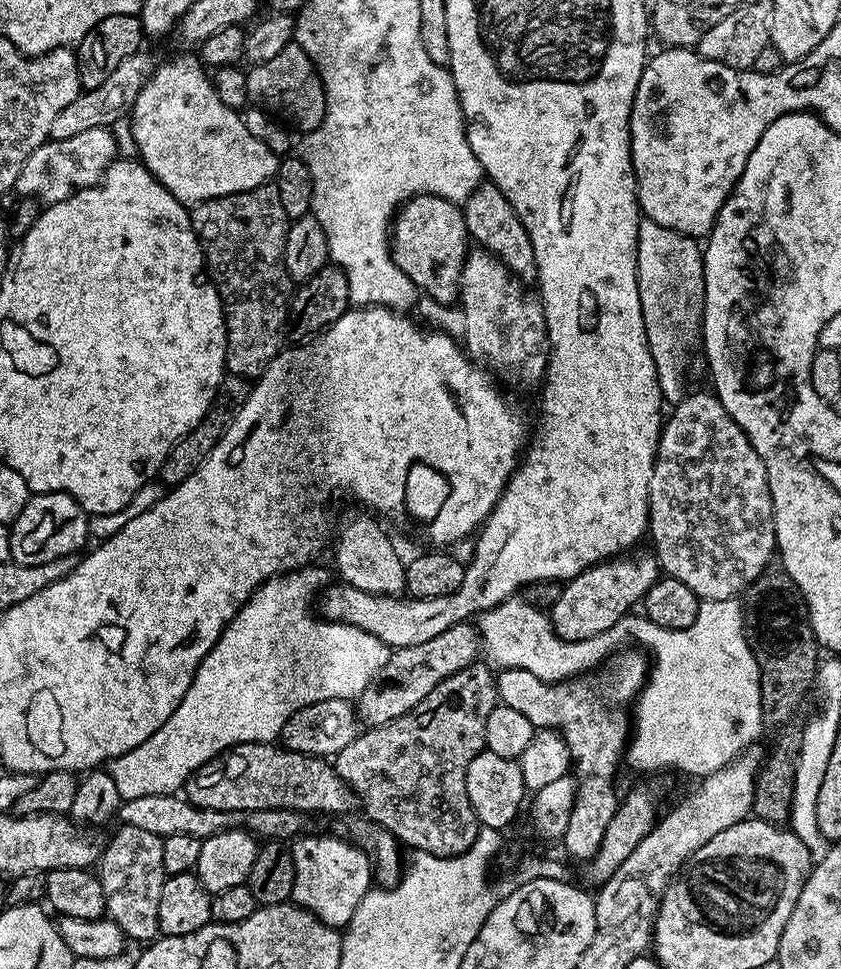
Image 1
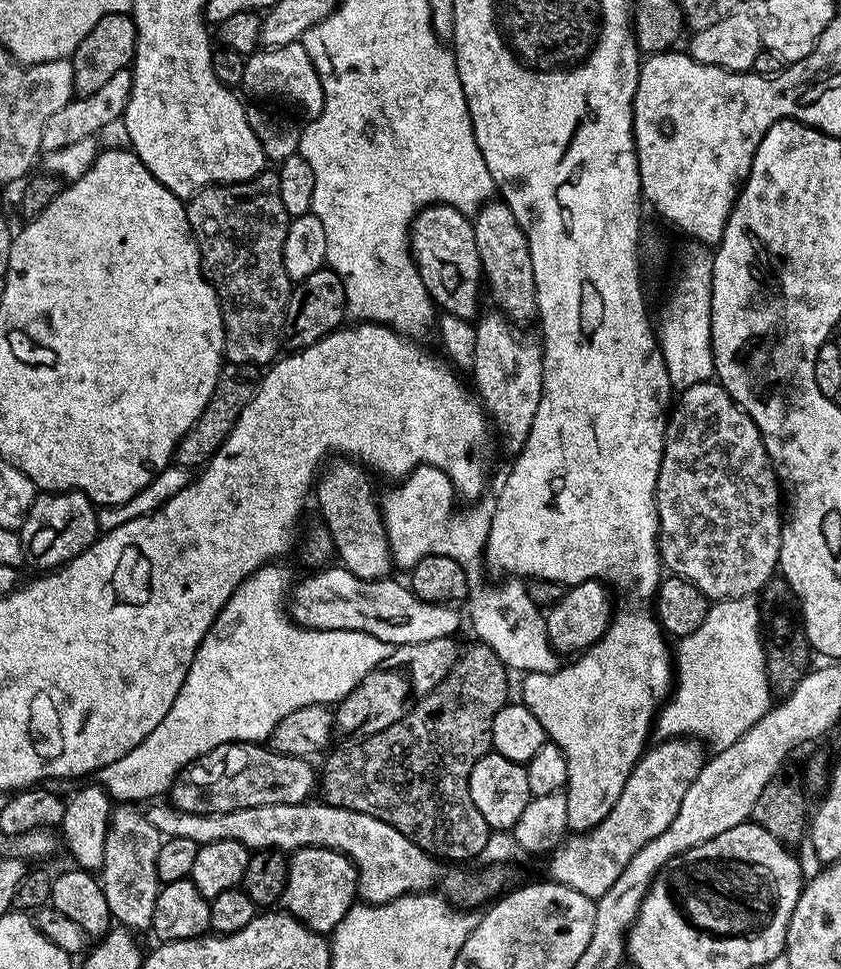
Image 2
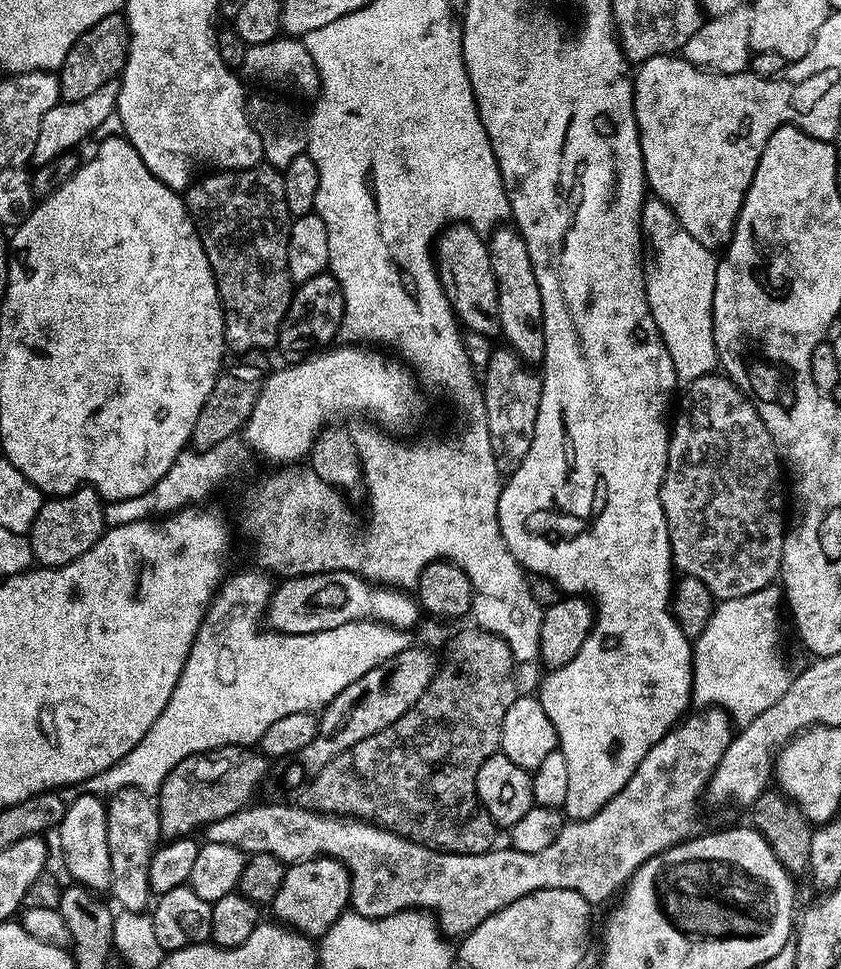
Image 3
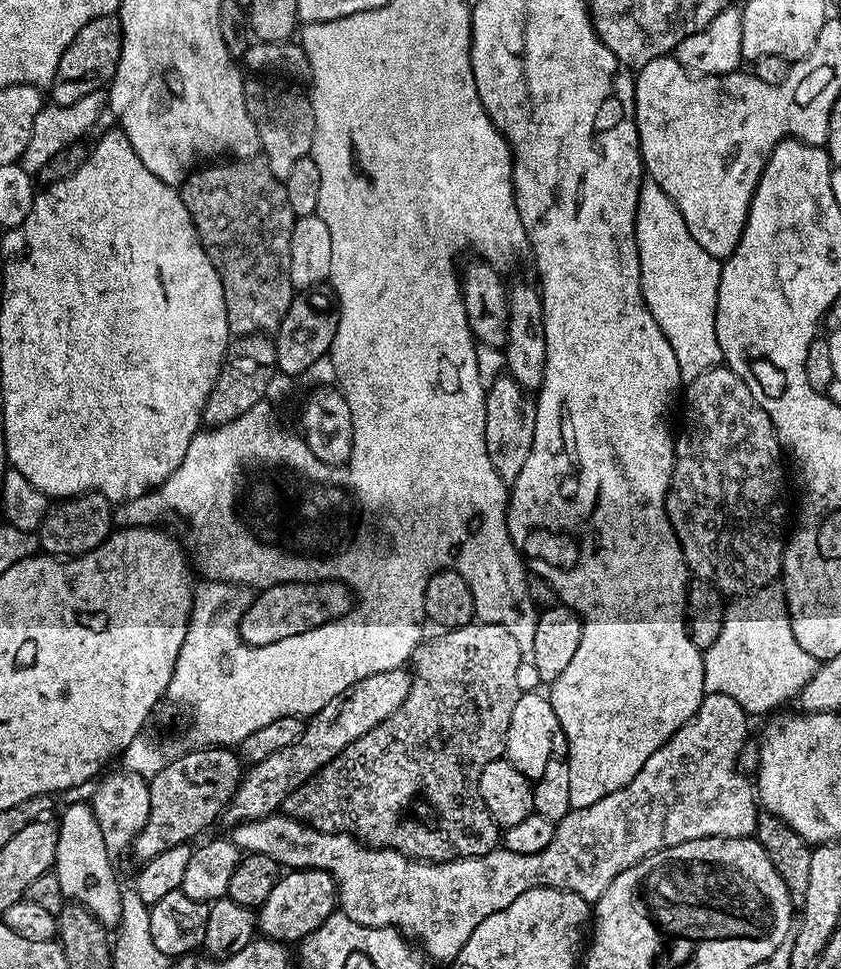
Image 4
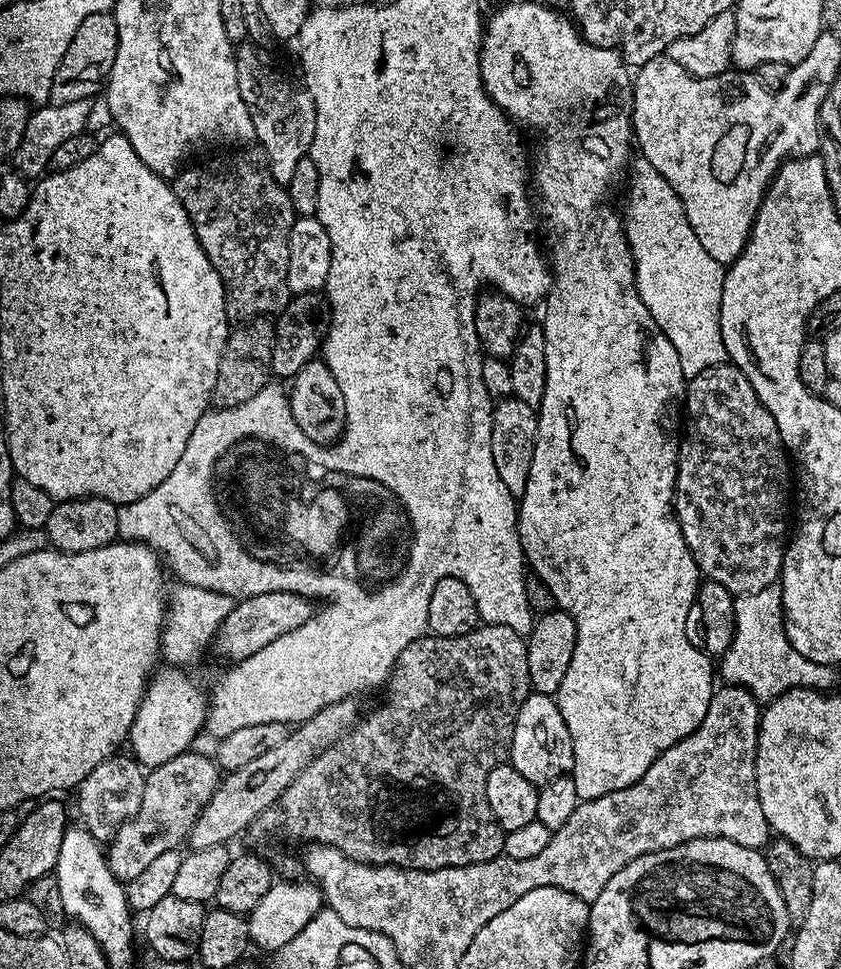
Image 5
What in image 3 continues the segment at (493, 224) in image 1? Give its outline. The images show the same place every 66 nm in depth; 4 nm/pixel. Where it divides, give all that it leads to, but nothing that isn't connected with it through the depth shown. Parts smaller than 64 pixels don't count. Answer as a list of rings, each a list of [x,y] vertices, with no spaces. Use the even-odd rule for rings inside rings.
[[[497,226],[492,229],[487,237],[488,253],[490,254],[490,266],[494,266],[494,278],[498,286],[498,310],[500,314],[500,331],[499,335],[504,336],[503,343],[511,348],[525,364],[529,366],[540,366],[544,363],[544,355],[546,354],[546,334],[544,333],[544,311],[542,310],[542,290],[538,290],[538,278],[534,278],[534,266],[530,262],[530,250],[526,250],[526,242],[520,237],[519,232],[512,226]]]

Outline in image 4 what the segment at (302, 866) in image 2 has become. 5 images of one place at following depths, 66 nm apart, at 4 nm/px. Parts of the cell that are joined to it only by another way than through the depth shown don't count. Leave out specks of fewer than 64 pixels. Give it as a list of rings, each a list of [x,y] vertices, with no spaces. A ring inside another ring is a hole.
[[[317,868],[288,870],[281,875],[274,890],[270,890],[270,898],[266,898],[264,905],[258,909],[258,928],[269,940],[300,942],[318,930],[337,908],[336,883],[331,872]]]

